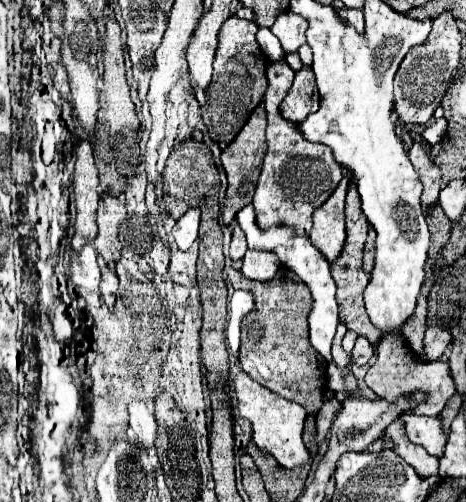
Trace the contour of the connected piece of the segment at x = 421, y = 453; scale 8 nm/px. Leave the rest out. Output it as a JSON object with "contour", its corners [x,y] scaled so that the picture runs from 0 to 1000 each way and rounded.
{"contour":[[[843,837],[843,845],[826,857],[822,876],[839,876],[843,880],[843,900],[856,904],[865,916],[873,916],[899,948],[916,952],[921,948],[940,946],[942,916],[925,908],[912,892],[886,884],[873,865],[869,865],[869,849],[861,845],[861,837]]]}

